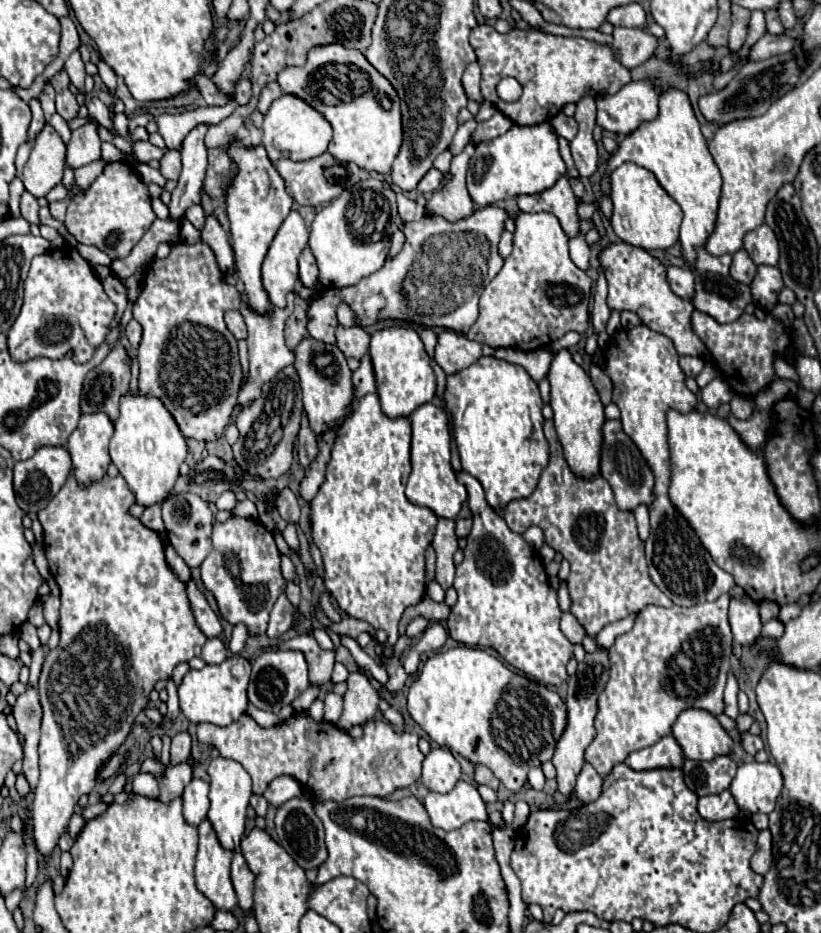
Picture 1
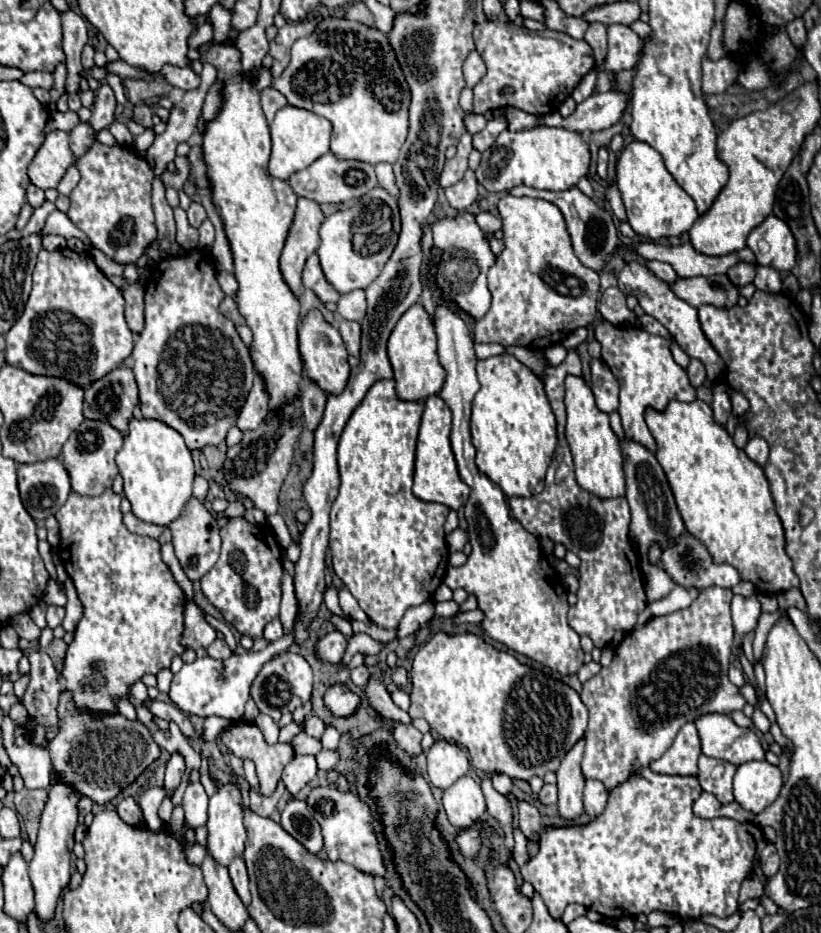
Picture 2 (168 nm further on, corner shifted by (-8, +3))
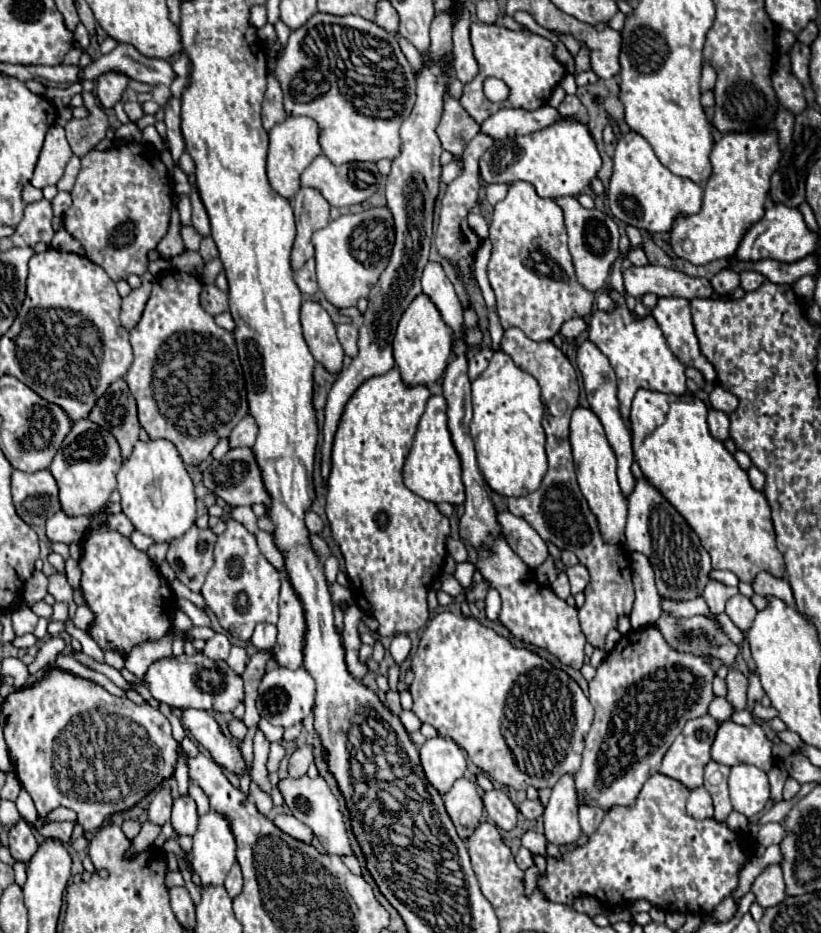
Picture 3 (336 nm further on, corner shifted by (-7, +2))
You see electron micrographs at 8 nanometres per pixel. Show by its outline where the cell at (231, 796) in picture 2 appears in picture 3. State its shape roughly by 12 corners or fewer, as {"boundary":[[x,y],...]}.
{"boundary":[[209,812],[193,834],[201,886],[223,884],[235,864],[225,816]]}

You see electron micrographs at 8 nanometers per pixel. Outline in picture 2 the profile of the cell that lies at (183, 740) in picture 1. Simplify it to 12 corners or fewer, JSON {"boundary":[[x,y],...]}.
{"boundary":[[174,753],[166,765],[164,787],[172,793],[186,771],[184,757]]}

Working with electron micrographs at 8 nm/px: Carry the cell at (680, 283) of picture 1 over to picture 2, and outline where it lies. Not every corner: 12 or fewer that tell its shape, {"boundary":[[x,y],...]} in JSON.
{"boundary":[[648,261],[656,277],[672,285],[680,279],[672,265],[662,261]]}

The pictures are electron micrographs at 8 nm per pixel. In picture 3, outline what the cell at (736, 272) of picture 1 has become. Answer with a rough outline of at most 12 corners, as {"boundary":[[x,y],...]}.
{"boundary":[[725,268],[711,278],[717,294],[729,294],[739,286],[739,274]]}

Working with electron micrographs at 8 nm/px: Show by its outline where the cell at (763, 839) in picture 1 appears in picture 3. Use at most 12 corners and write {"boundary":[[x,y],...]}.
{"boundary":[[769,866],[751,886],[761,908],[787,898],[781,866]]}

